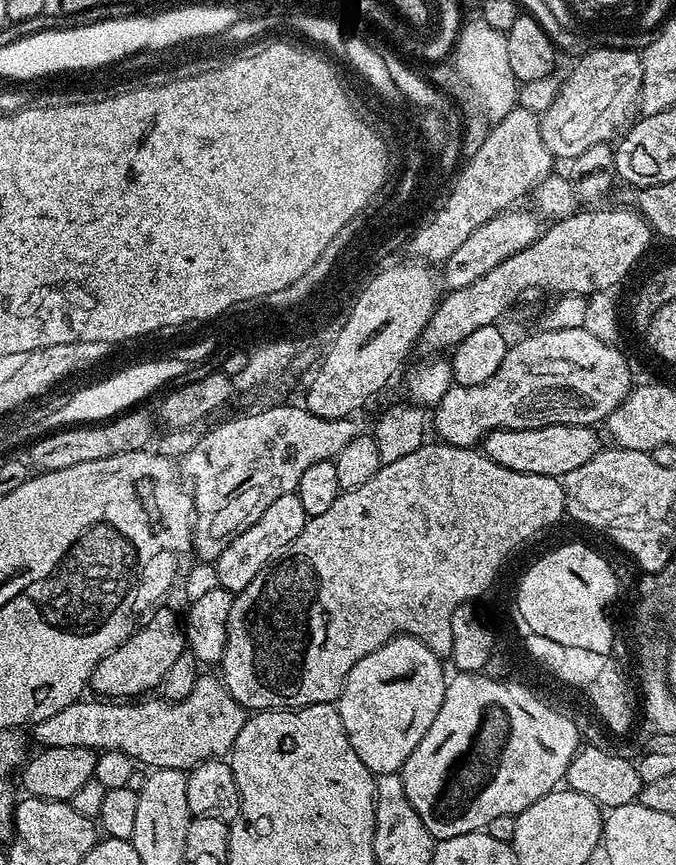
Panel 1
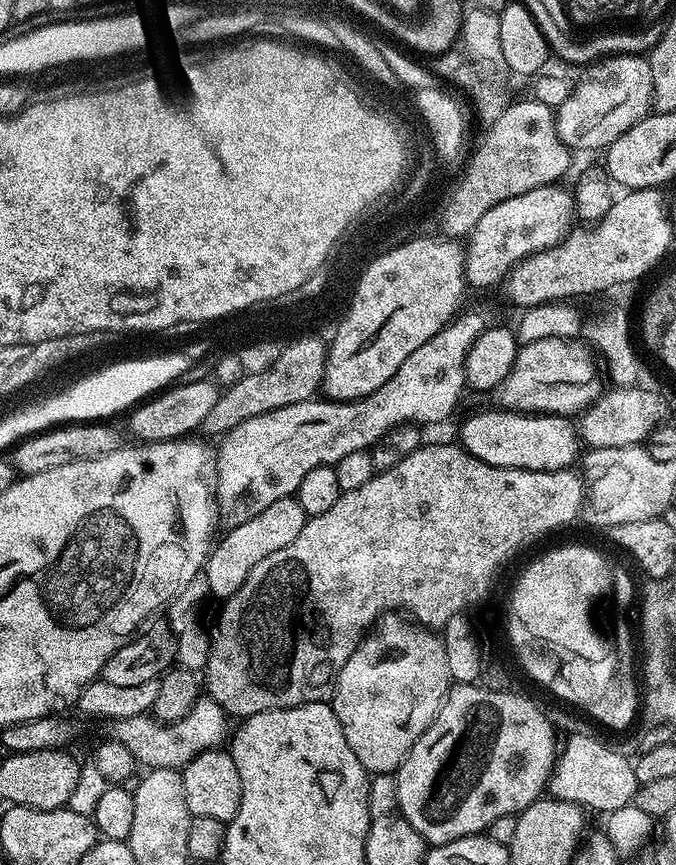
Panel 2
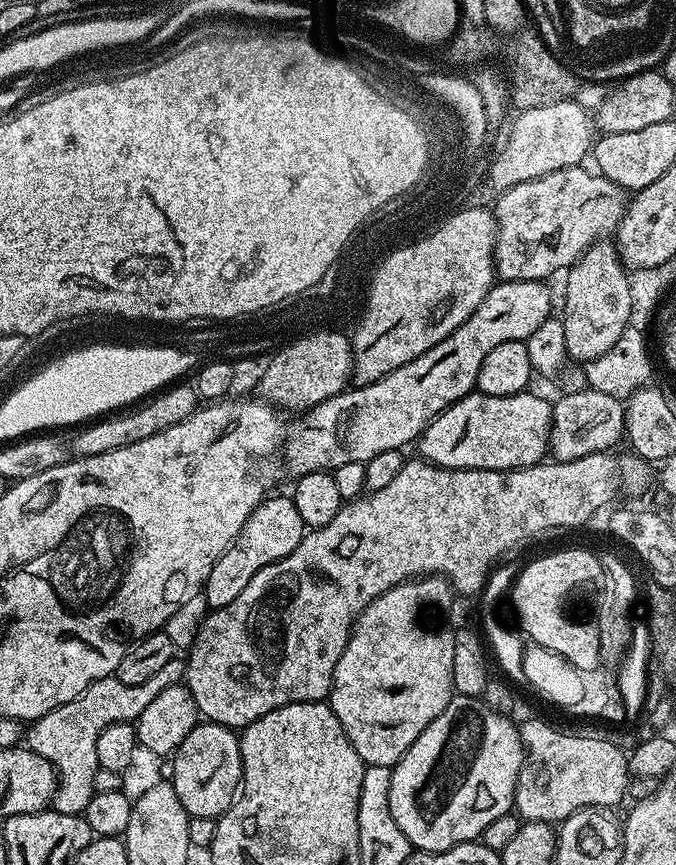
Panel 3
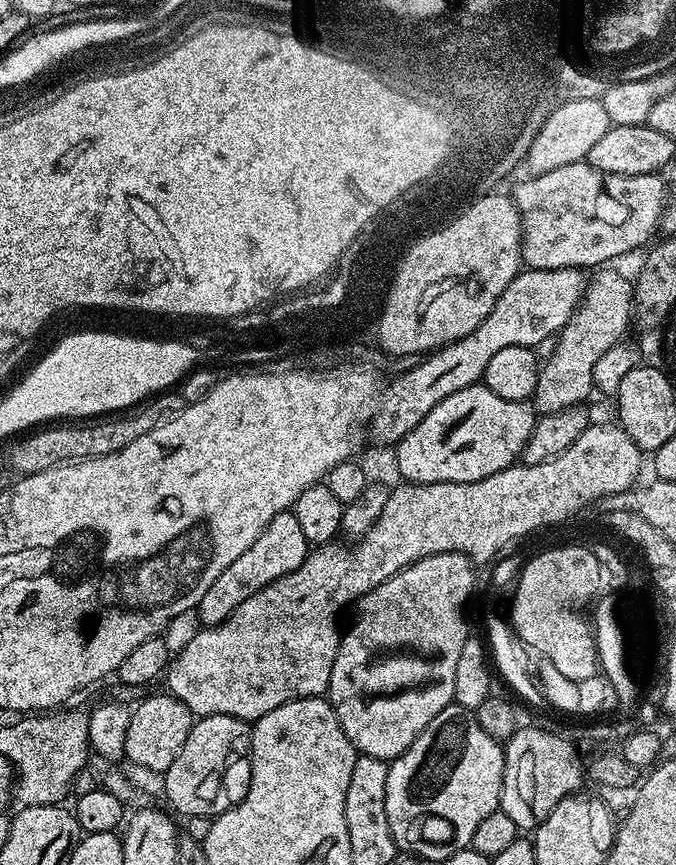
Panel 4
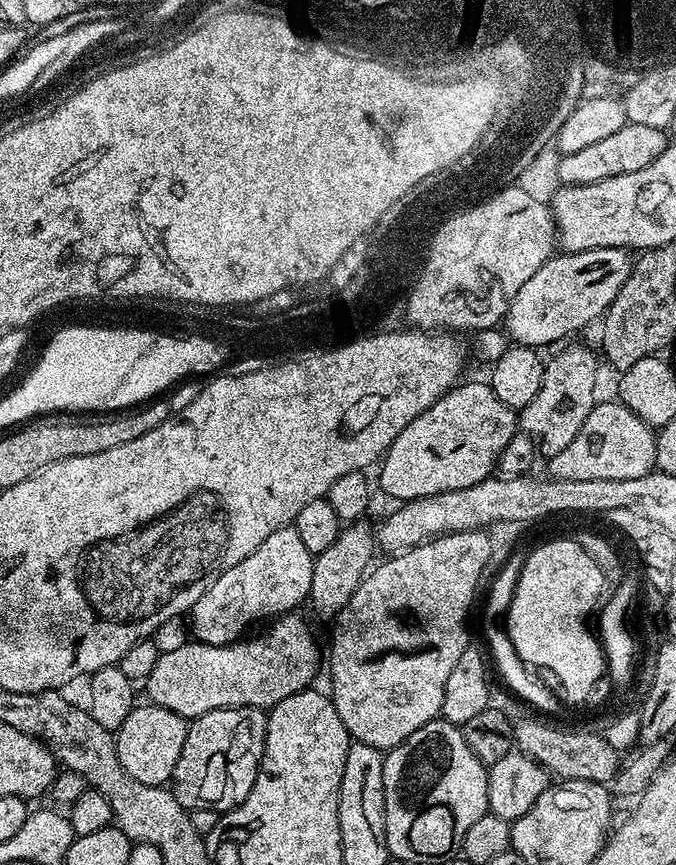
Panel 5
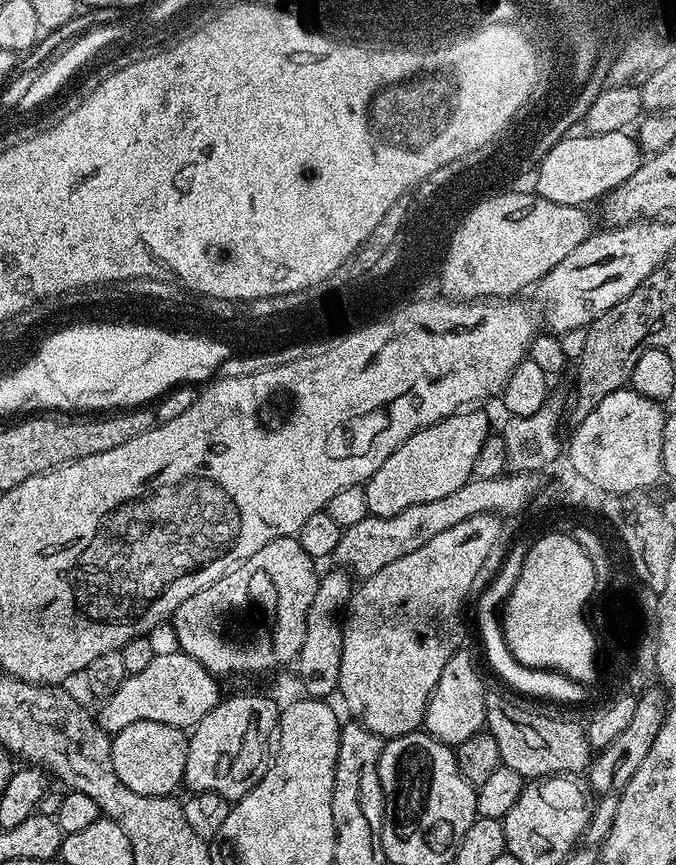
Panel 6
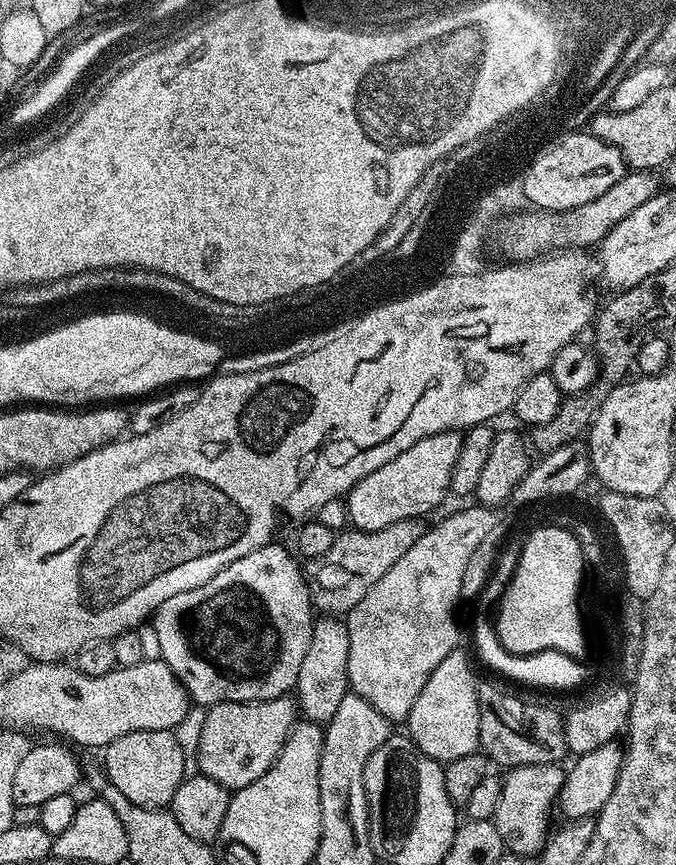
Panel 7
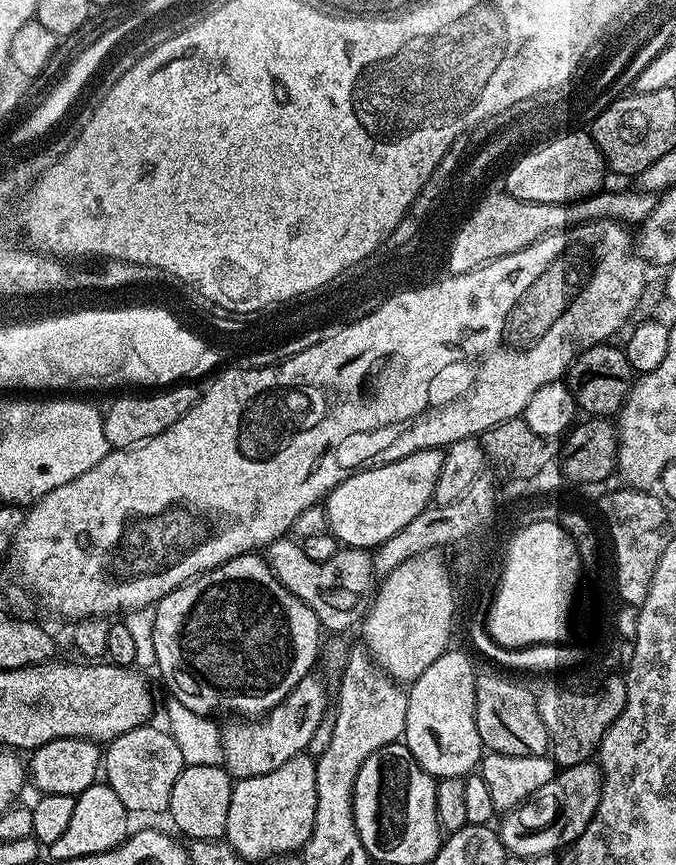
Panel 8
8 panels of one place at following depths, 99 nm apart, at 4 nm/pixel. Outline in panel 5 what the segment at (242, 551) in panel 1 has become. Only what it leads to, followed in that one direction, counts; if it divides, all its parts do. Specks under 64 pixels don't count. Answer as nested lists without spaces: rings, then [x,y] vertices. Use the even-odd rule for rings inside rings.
[[[295,527],[274,530],[254,554],[242,558],[238,566],[230,566],[208,587],[206,594],[194,602],[190,610],[191,635],[199,643],[210,646],[232,644],[249,631],[247,628],[255,620],[267,621],[299,609],[296,607],[300,602],[309,599],[313,559],[302,538],[298,538]]]

